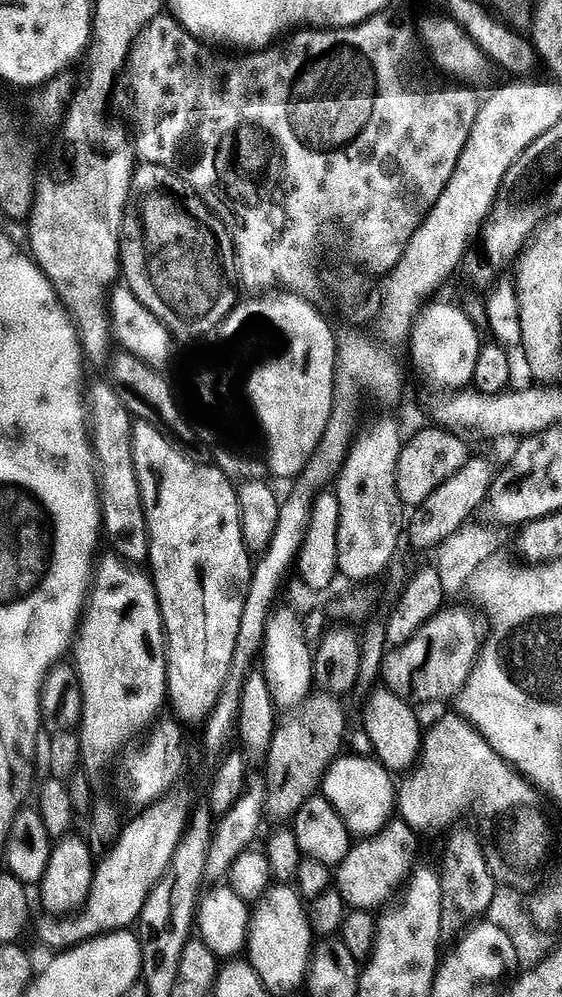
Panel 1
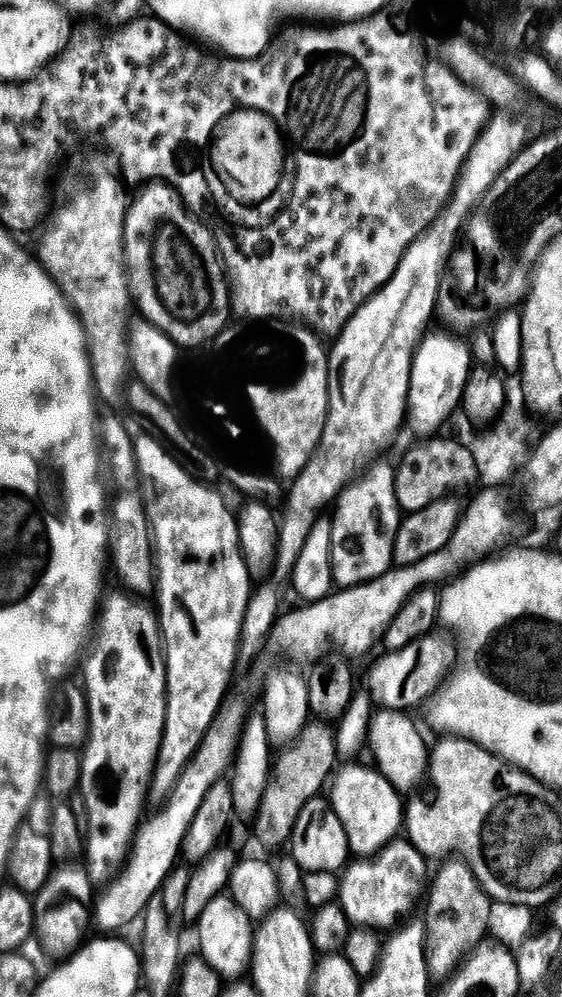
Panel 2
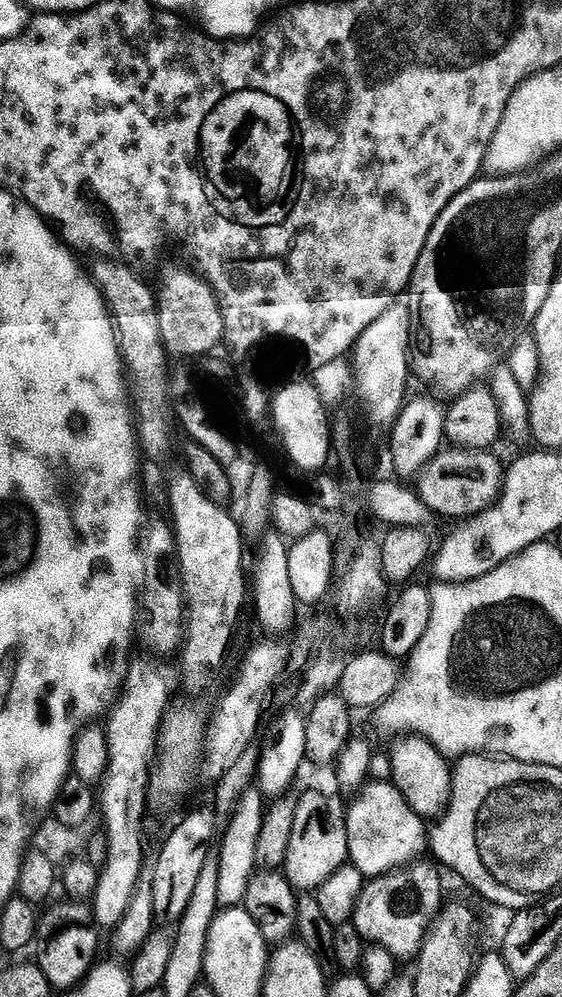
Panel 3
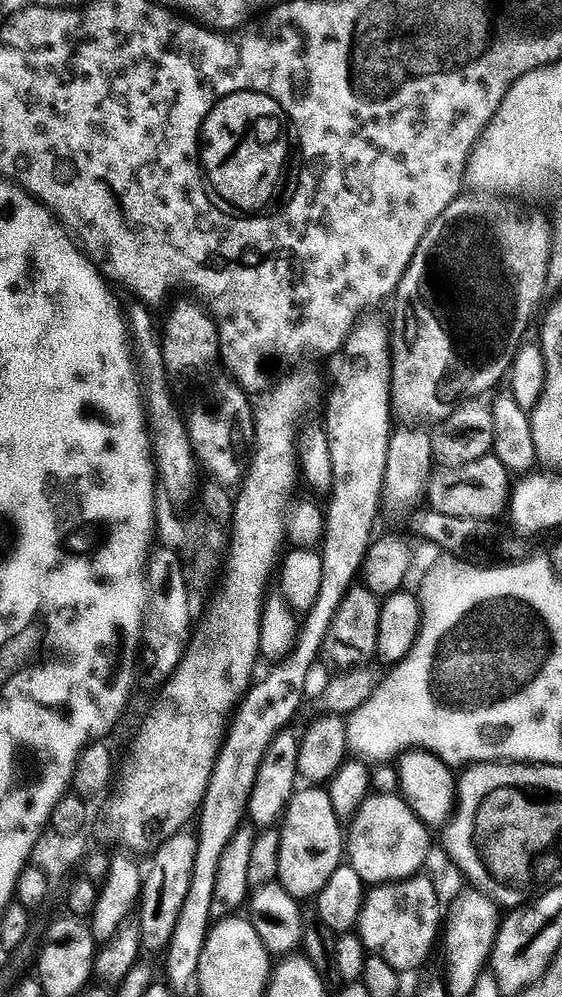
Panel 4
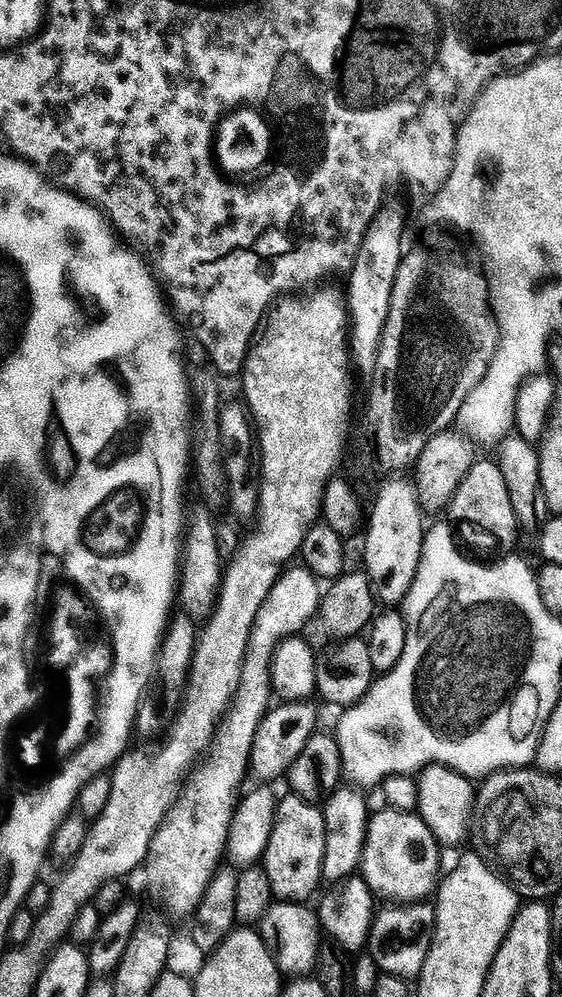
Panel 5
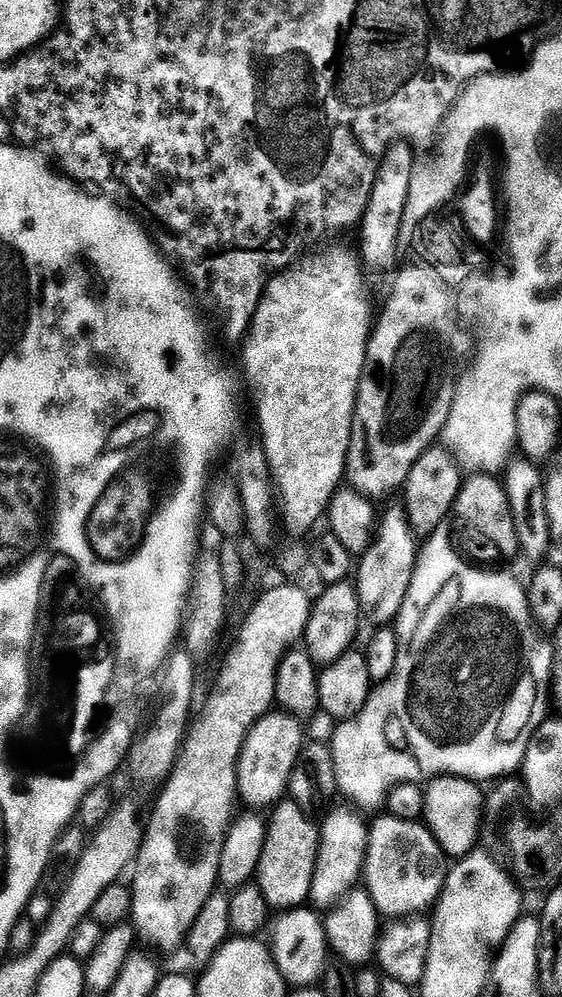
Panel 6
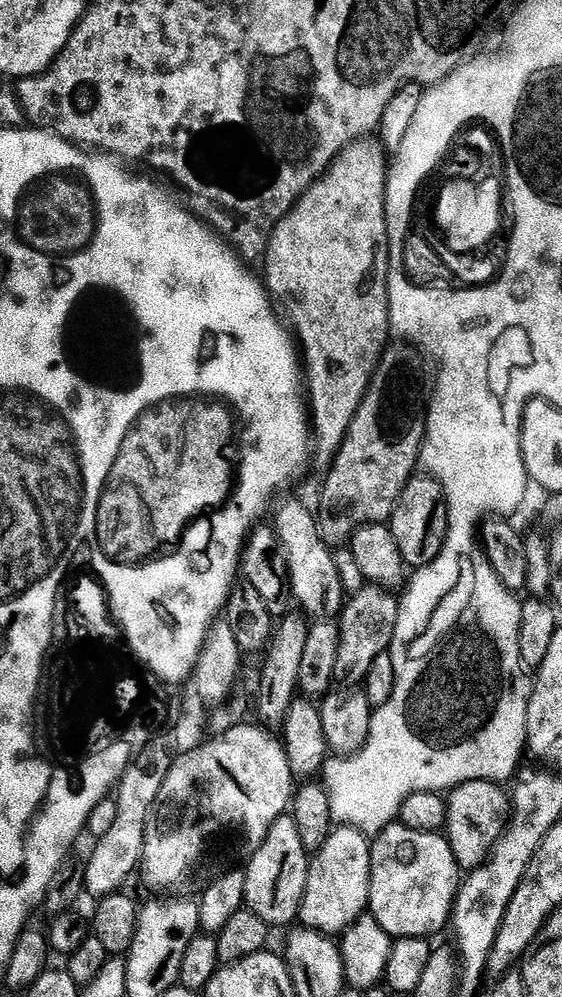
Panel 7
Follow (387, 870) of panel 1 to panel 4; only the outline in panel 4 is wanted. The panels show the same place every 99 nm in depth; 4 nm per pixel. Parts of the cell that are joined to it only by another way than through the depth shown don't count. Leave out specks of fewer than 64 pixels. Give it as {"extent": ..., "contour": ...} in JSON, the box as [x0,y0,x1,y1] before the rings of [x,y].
{"extent":[358,874,442,974],"contour":[[[428,874],[412,876],[409,880],[397,880],[395,884],[382,884],[373,887],[365,895],[364,909],[360,915],[358,935],[365,949],[371,955],[382,958],[394,966],[401,974],[416,972],[432,956],[432,947],[437,947],[442,936],[442,908],[440,912],[440,896],[436,893],[436,884]]]}

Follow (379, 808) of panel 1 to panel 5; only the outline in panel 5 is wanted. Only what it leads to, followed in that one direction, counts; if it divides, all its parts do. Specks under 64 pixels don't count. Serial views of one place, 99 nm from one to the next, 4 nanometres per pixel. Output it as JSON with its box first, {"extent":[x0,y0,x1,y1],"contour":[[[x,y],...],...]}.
{"extent":[362,810,441,902],"contour":[[[383,810],[371,817],[368,822],[368,837],[364,843],[362,875],[364,881],[372,887],[377,897],[385,896],[388,902],[420,902],[433,895],[438,884],[440,872],[441,845],[436,843],[434,834],[421,820],[419,815],[411,812],[394,812]]]}

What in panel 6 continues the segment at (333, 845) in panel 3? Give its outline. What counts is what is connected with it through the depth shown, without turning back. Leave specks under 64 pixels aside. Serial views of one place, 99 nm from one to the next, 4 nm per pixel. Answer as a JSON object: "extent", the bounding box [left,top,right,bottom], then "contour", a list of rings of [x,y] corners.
{"extent":[258,798,320,910],"contour":[[[291,798],[281,799],[271,812],[272,817],[269,815],[266,820],[264,849],[258,869],[258,886],[266,898],[269,909],[295,910],[312,894],[312,875],[316,872],[320,829],[317,821],[312,821],[308,817],[309,813],[299,808]]]}

